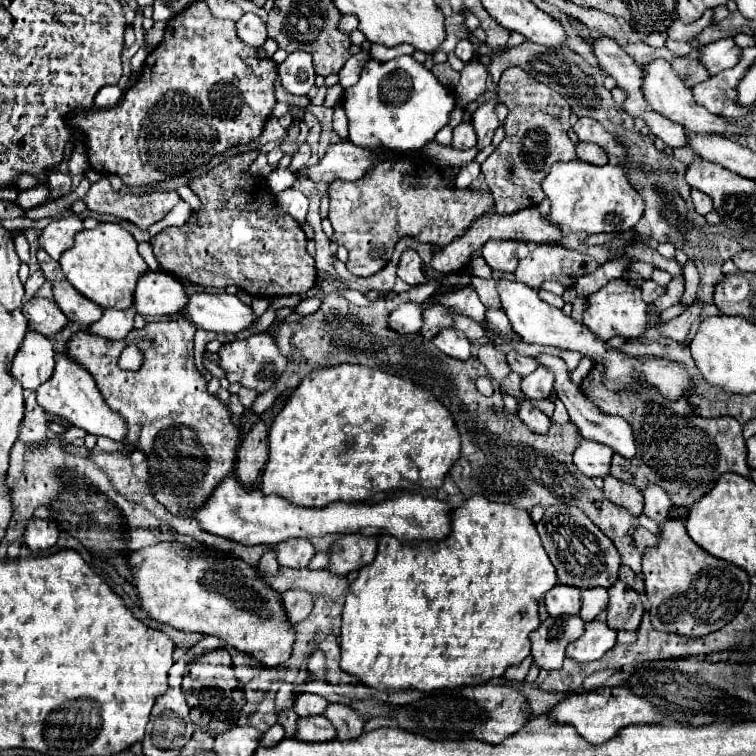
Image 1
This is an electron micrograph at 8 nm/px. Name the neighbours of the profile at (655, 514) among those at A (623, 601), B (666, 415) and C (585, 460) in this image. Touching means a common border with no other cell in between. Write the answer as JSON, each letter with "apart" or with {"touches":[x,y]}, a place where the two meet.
{"A":"apart","B":{"touches":[662,489]},"C":"apart"}

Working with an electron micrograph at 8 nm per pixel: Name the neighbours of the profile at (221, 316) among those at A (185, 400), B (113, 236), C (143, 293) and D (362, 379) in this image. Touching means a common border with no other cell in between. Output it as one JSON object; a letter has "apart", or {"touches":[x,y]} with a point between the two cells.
{"A":{"touches":[190,321]},"B":"apart","C":{"touches":[185,305]},"D":"apart"}

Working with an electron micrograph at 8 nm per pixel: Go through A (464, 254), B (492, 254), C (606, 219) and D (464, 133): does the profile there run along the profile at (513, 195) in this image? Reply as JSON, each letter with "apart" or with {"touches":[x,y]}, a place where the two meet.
{"A":{"touches":[514,211]},"B":"apart","C":{"touches":[549,171]},"D":"apart"}

